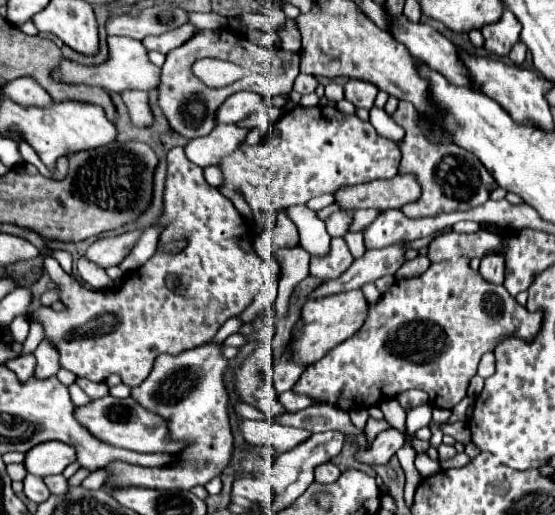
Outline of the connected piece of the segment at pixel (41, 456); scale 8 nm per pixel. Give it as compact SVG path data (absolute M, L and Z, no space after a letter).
M44 442L44 444L34 446L26 454L24 466L30 474L42 476L42 478L50 476L50 474L64 474L64 478L72 478L78 472L78 462L74 462L74 460L76 460L76 452L74 452L74 448L70 448L70 444Z

